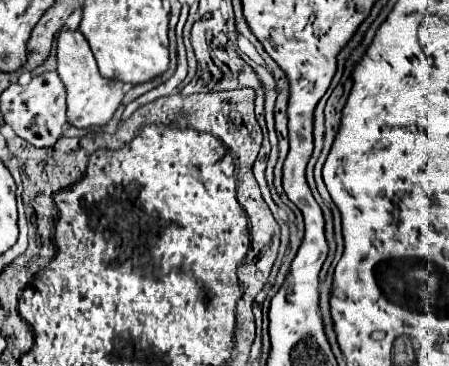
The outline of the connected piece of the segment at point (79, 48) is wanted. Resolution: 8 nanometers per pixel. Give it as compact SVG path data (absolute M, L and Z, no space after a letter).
M61 31L57 39L57 73L67 89L67 119L71 125L87 129L87 127L103 127L113 117L115 109L123 99L123 83L103 79L99 75L95 57L89 49L87 39L81 31Z

